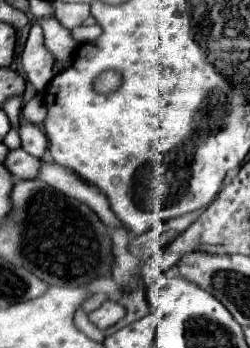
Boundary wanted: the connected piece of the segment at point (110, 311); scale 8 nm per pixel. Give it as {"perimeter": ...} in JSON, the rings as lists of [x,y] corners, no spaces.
{"perimeter":[[[104,301],[96,311],[92,311],[88,315],[88,319],[102,331],[106,331],[108,327],[112,327],[114,323],[118,323],[122,317],[124,317],[124,307],[118,305],[118,303],[112,303],[112,301]]]}

